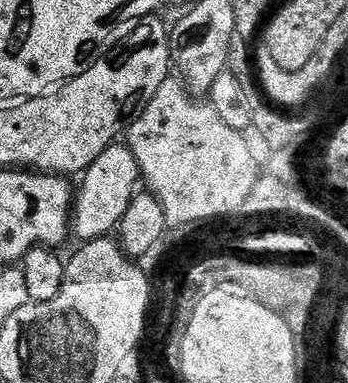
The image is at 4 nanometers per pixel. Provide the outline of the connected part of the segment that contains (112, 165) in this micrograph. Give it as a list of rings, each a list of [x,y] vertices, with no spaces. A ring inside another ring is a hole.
[[[115,142],[108,150],[104,150],[104,154],[100,154],[100,158],[96,158],[96,162],[92,162],[90,168],[81,173],[81,180],[82,185],[77,185],[72,209],[73,235],[78,235],[82,242],[109,237],[117,229],[124,218],[124,210],[128,210],[139,191],[138,157],[132,154],[125,143]]]

